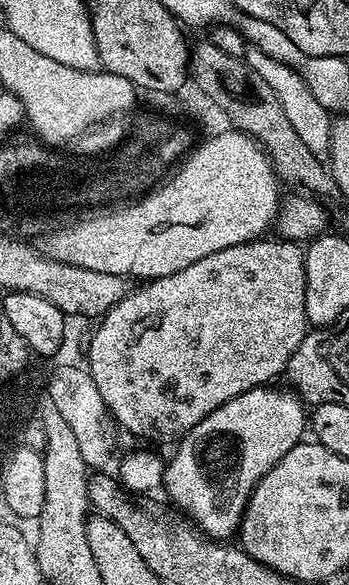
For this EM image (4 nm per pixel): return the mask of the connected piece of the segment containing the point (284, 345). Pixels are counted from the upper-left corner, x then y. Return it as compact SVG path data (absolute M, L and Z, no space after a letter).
M274 238L251 240L248 244L229 246L225 250L217 250L217 254L209 254L209 258L201 258L201 262L193 262L193 266L185 266L185 270L177 270L177 274L162 276L156 280L144 283L143 288L136 287L117 306L113 306L98 321L99 329L91 340L91 364L89 371L100 391L101 398L106 404L109 414L118 427L123 426L127 431L139 438L147 440L176 441L185 436L197 422L201 422L213 410L225 406L238 395L245 394L260 386L272 383L275 375L282 373L287 367L289 358L301 346L307 337L309 325L305 314L305 252L296 241Z

